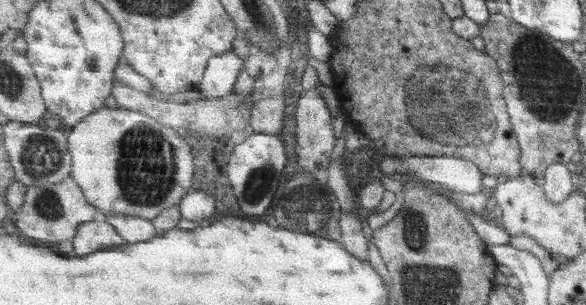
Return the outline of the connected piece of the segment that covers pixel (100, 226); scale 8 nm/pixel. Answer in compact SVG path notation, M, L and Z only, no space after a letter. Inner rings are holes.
M99 218L83 224L73 243L76 254L82 257L124 246L127 241L106 218Z

